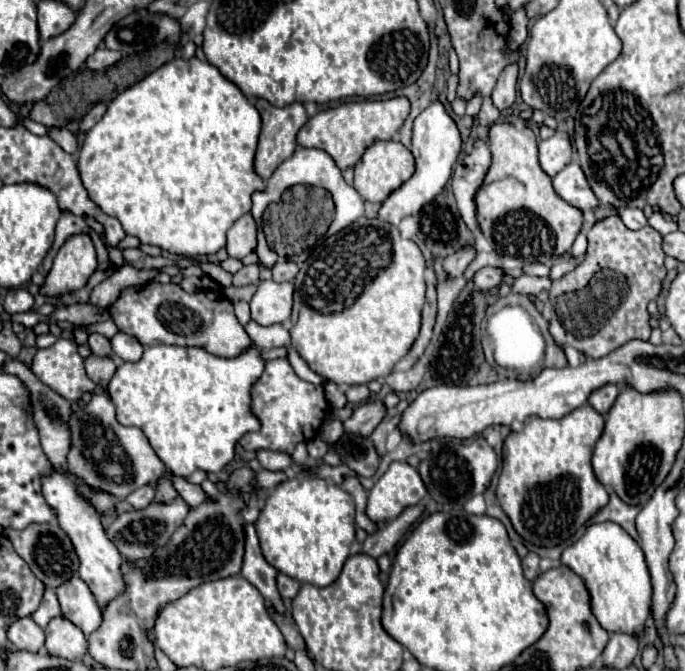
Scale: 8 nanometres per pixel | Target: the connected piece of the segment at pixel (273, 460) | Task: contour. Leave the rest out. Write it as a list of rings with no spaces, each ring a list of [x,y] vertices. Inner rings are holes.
[[[258,450],[256,458],[262,464],[262,468],[266,468],[266,470],[282,470],[282,472],[286,472],[294,464],[290,454],[276,452],[276,450]]]

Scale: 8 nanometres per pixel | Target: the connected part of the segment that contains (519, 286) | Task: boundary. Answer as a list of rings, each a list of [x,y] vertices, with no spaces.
[[[524,274],[524,276],[520,276],[520,278],[514,280],[512,292],[522,292],[522,294],[526,294],[526,296],[536,296],[536,294],[540,294],[542,290],[548,290],[550,284],[552,284],[552,280],[550,280],[548,276],[538,277]]]

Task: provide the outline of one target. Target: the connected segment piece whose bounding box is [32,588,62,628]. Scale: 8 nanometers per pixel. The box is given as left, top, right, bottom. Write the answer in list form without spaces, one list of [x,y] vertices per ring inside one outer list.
[[[46,588],[44,598],[42,598],[42,604],[40,604],[40,608],[32,614],[32,620],[34,620],[38,626],[46,628],[46,624],[48,624],[52,618],[60,616],[60,614],[62,614],[62,612],[60,612],[60,604],[58,604],[56,592],[54,592],[52,588]]]

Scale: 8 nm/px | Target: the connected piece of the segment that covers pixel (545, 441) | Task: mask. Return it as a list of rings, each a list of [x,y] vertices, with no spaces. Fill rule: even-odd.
[[[584,404],[562,418],[544,420],[532,416],[524,422],[520,432],[510,432],[504,440],[502,450],[502,472],[498,482],[498,498],[502,510],[512,520],[514,530],[530,544],[556,546],[572,536],[596,510],[608,504],[608,490],[602,486],[592,470],[592,450],[604,428],[604,416],[598,414],[590,404]]]

